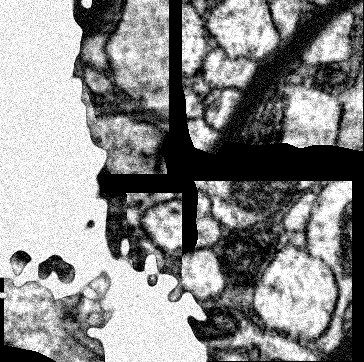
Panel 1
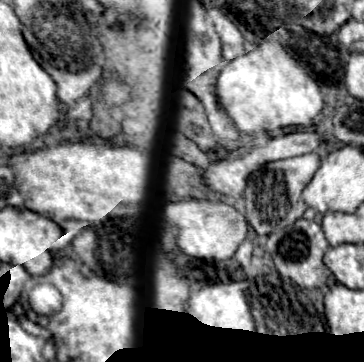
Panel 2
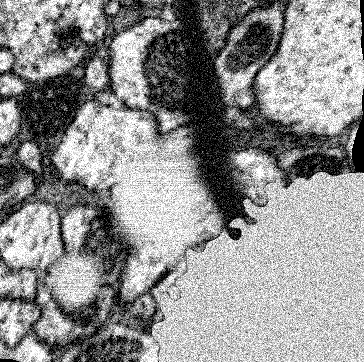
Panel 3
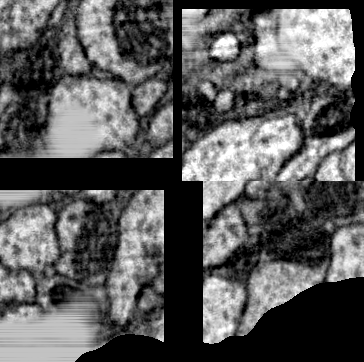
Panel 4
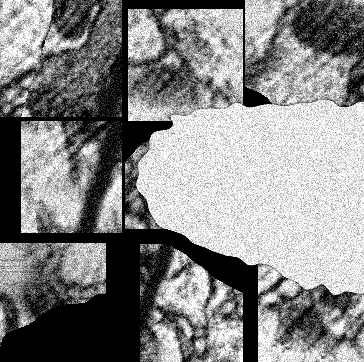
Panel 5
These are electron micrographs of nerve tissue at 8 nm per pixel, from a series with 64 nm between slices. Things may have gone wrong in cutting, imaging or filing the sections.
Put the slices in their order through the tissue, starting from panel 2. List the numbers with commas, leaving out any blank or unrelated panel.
2, 1, 5, 3, 4

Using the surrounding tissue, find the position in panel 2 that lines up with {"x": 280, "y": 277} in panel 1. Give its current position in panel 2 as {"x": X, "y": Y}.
{"x": 283, "y": 76}

